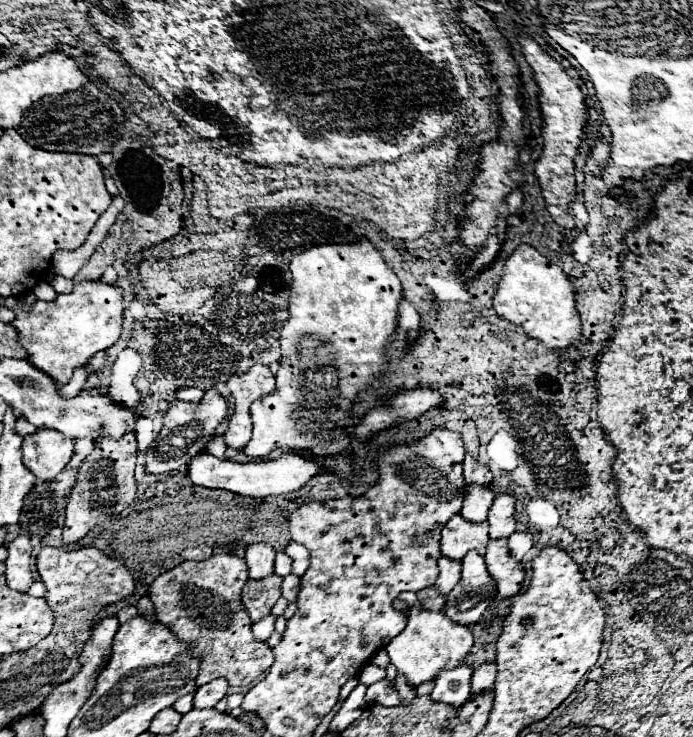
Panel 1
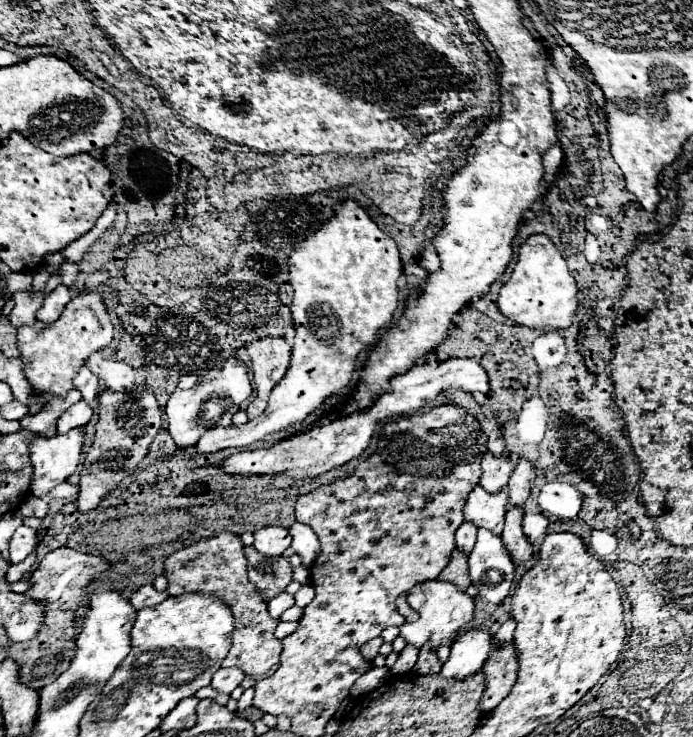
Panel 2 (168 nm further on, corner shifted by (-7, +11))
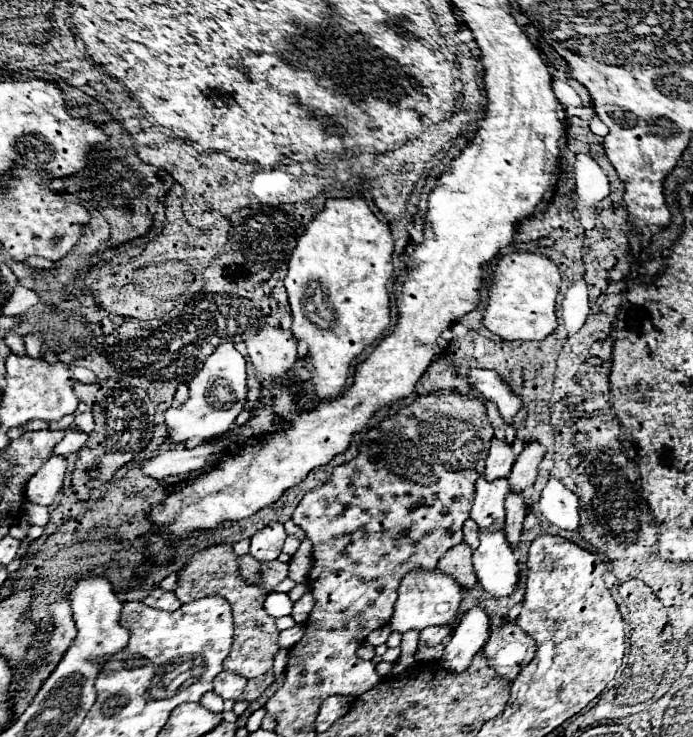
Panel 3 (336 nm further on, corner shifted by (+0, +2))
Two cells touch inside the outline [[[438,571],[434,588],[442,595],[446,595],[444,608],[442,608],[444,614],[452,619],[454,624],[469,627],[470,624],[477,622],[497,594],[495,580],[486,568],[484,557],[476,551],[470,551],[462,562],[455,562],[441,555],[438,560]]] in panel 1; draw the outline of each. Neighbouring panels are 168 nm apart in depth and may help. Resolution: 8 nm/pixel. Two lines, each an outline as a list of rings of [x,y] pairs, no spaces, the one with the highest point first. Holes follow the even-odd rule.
[[[470,551],[462,561],[459,583],[446,594],[442,611],[454,624],[469,627],[481,618],[496,594],[495,580],[486,568],[484,557]]]
[[[441,555],[438,560],[439,575],[434,588],[442,595],[449,594],[449,591],[459,583],[462,569],[462,562],[455,562]]]

